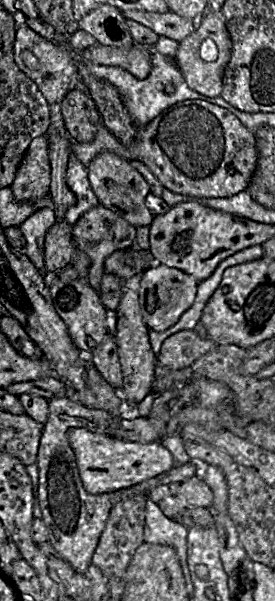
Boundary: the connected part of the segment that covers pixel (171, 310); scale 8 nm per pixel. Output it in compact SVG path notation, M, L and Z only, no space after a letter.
M155 263L140 275L138 301L143 321L148 329L164 331L174 325L193 303L198 281L182 270Z

